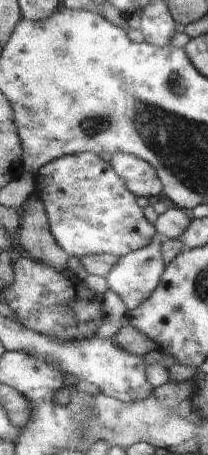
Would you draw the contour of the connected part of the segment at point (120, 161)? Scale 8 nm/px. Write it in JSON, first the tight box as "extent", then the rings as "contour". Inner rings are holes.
{"extent":[111,152,165,198],"contour":[[[117,152],[112,155],[111,163],[136,196],[154,198],[165,193],[165,184],[158,170],[148,160],[138,158],[134,154]]]}

